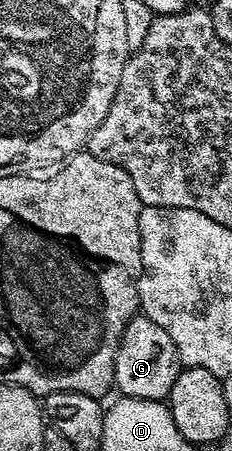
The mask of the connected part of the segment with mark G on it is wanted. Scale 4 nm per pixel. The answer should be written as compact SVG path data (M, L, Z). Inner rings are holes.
M143 315L133 317L118 347L115 388L126 397L164 401L174 387L174 379L178 379L181 368L174 339L170 339L170 335L166 335L166 331L162 331L162 327L150 318Z

